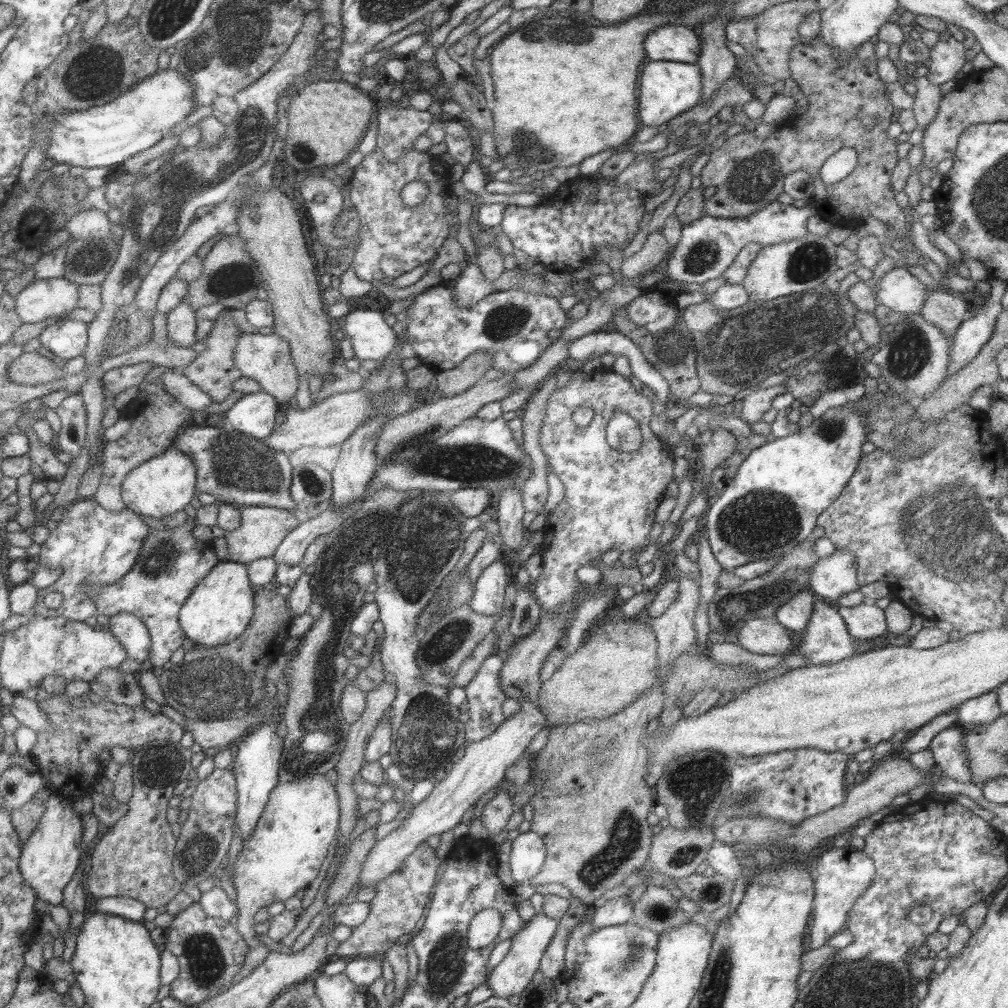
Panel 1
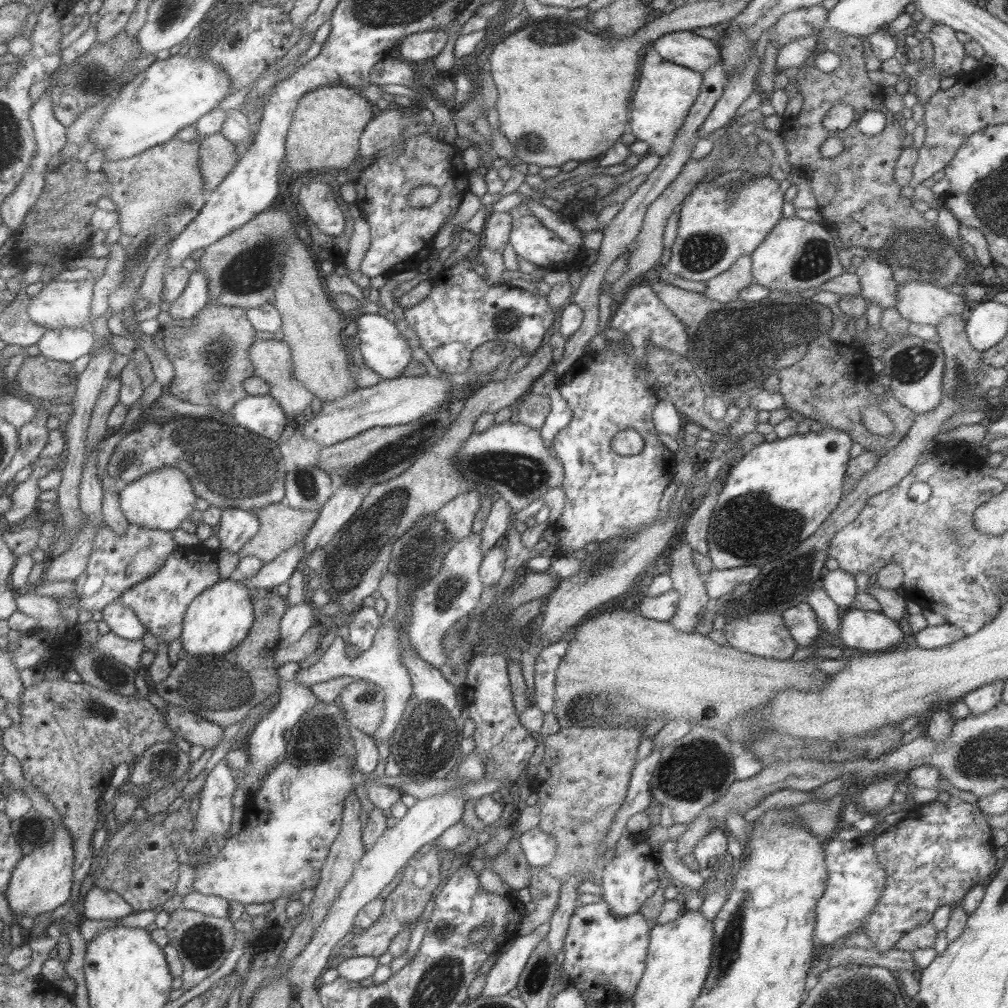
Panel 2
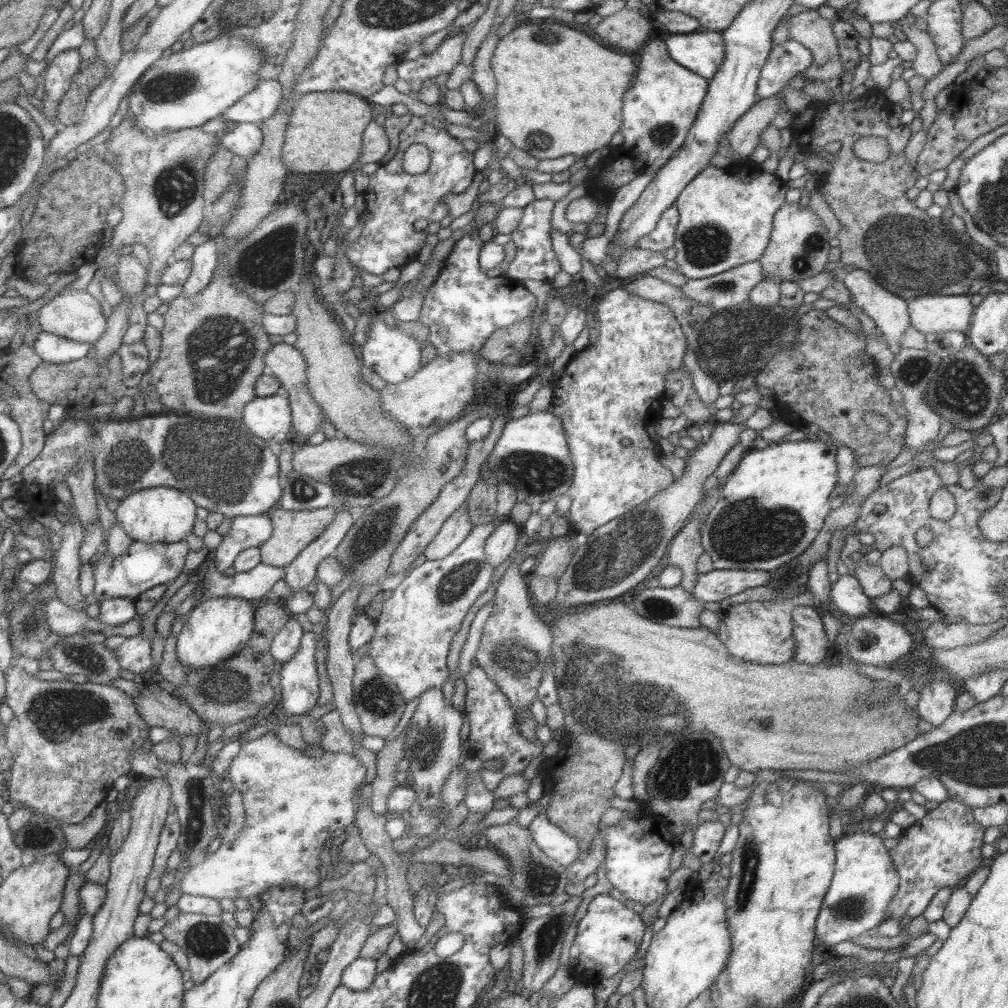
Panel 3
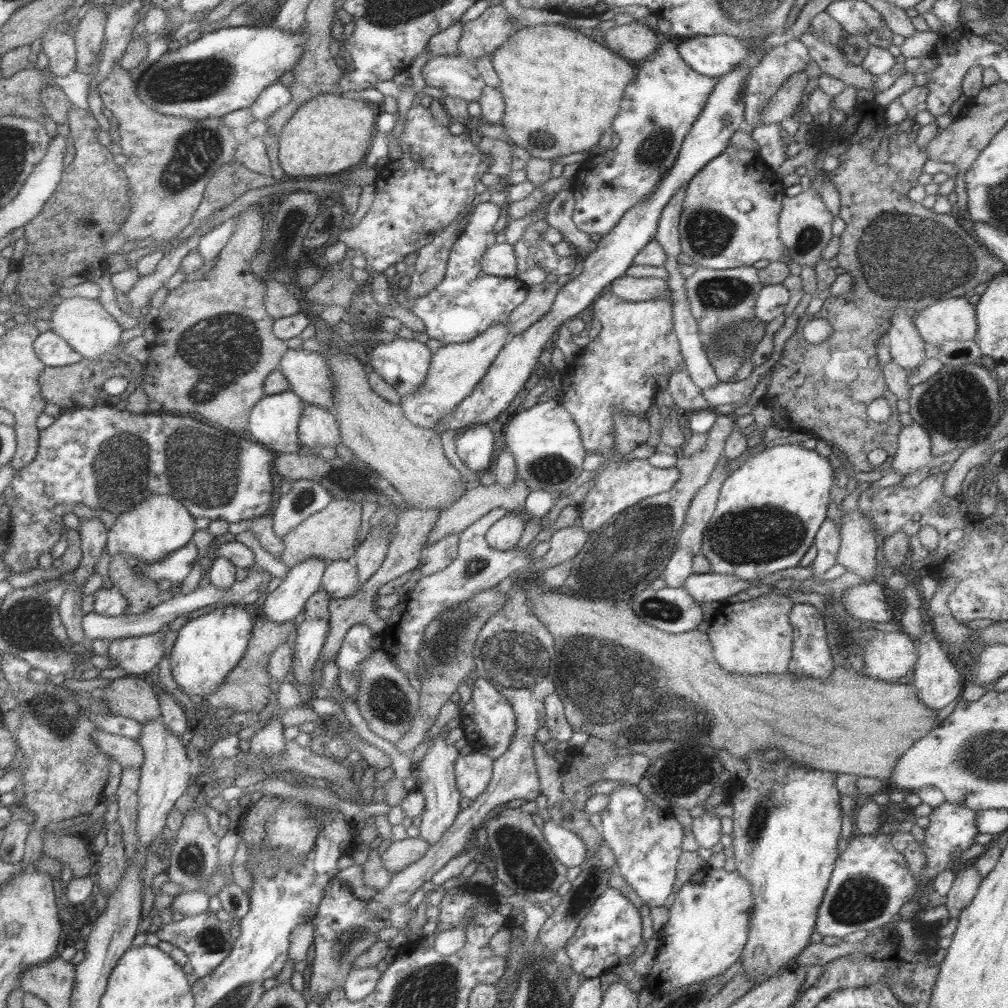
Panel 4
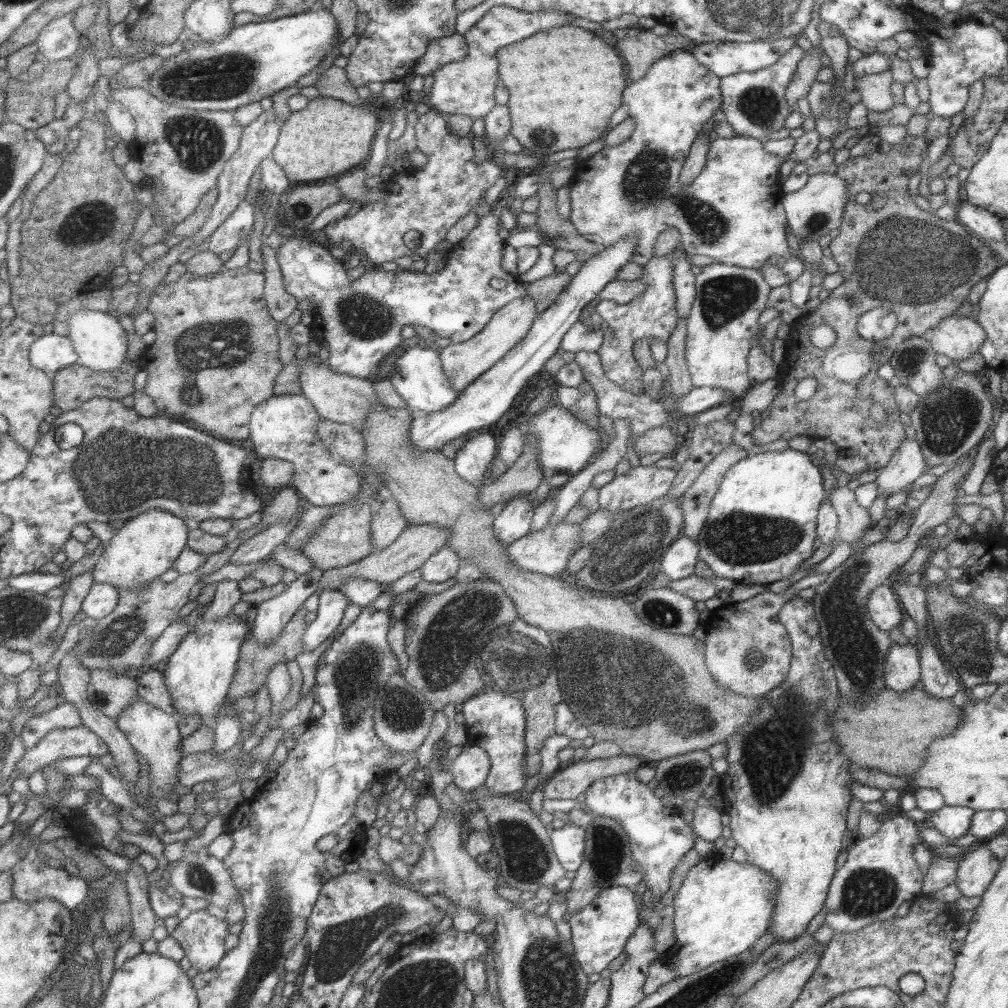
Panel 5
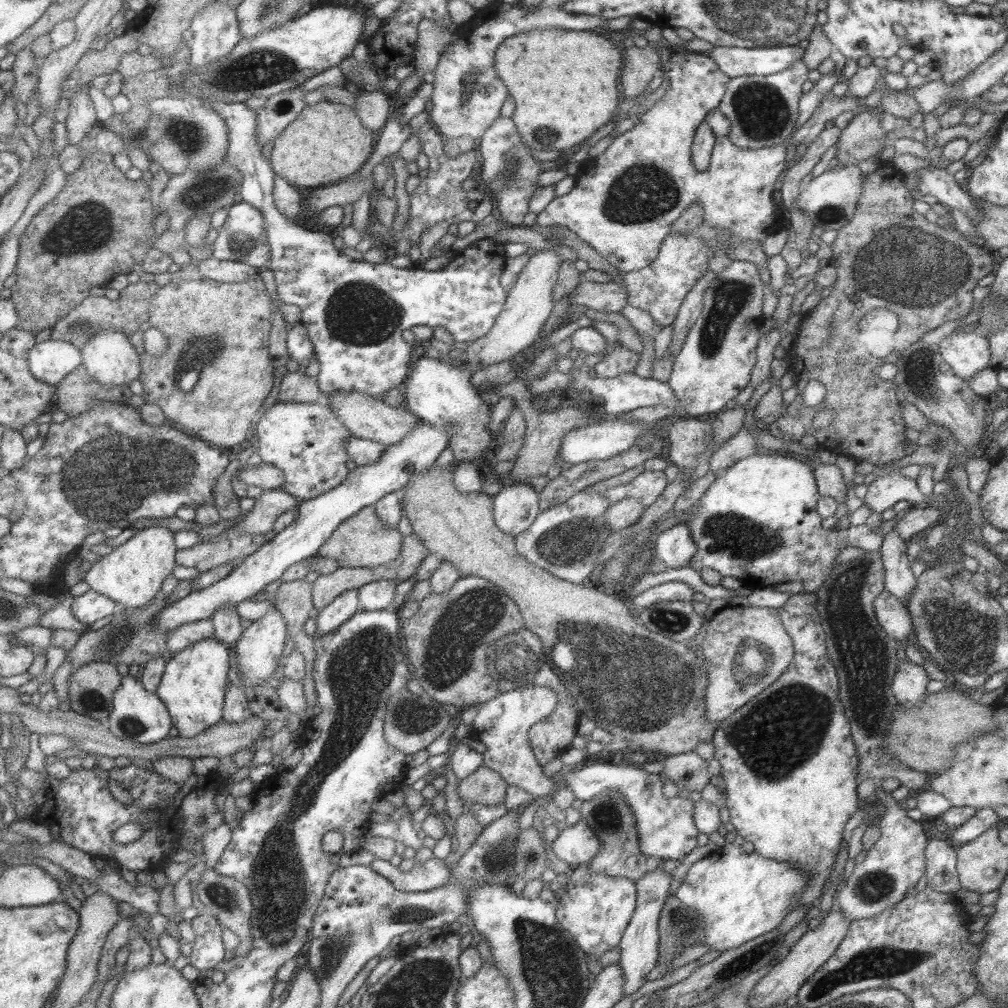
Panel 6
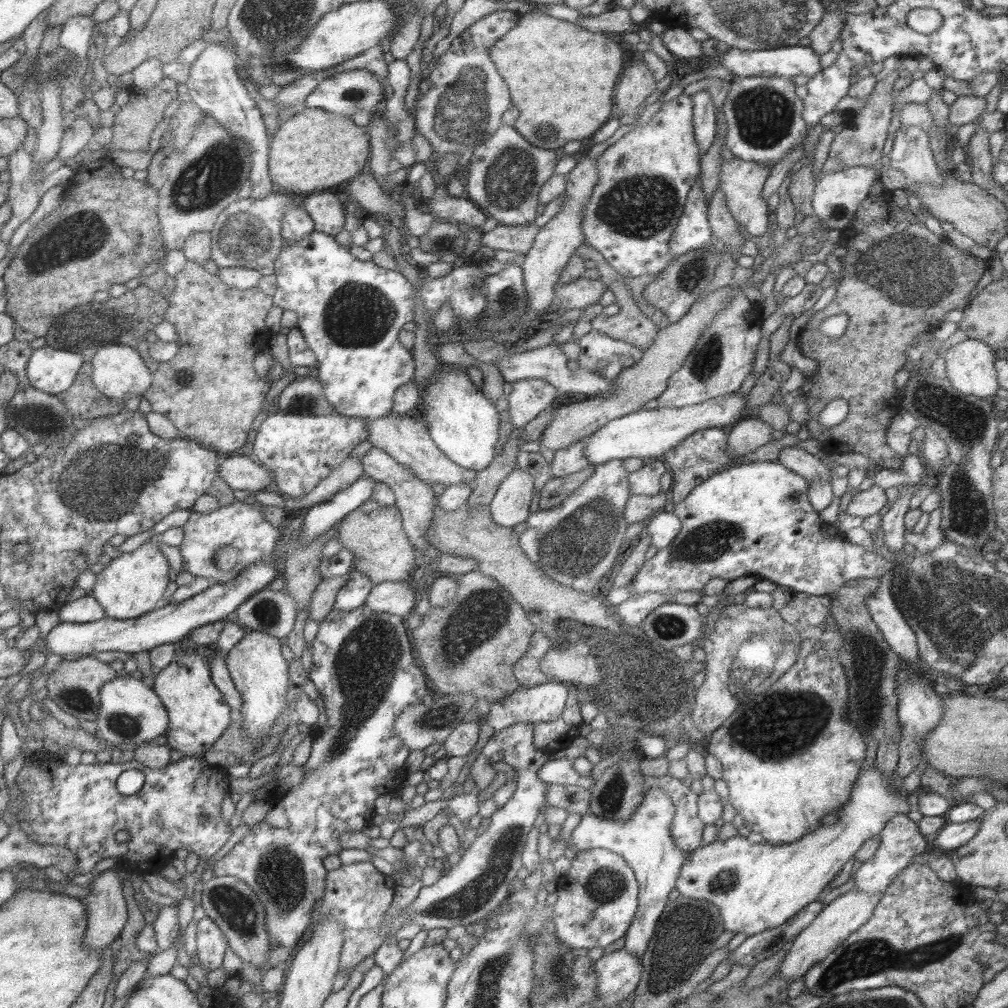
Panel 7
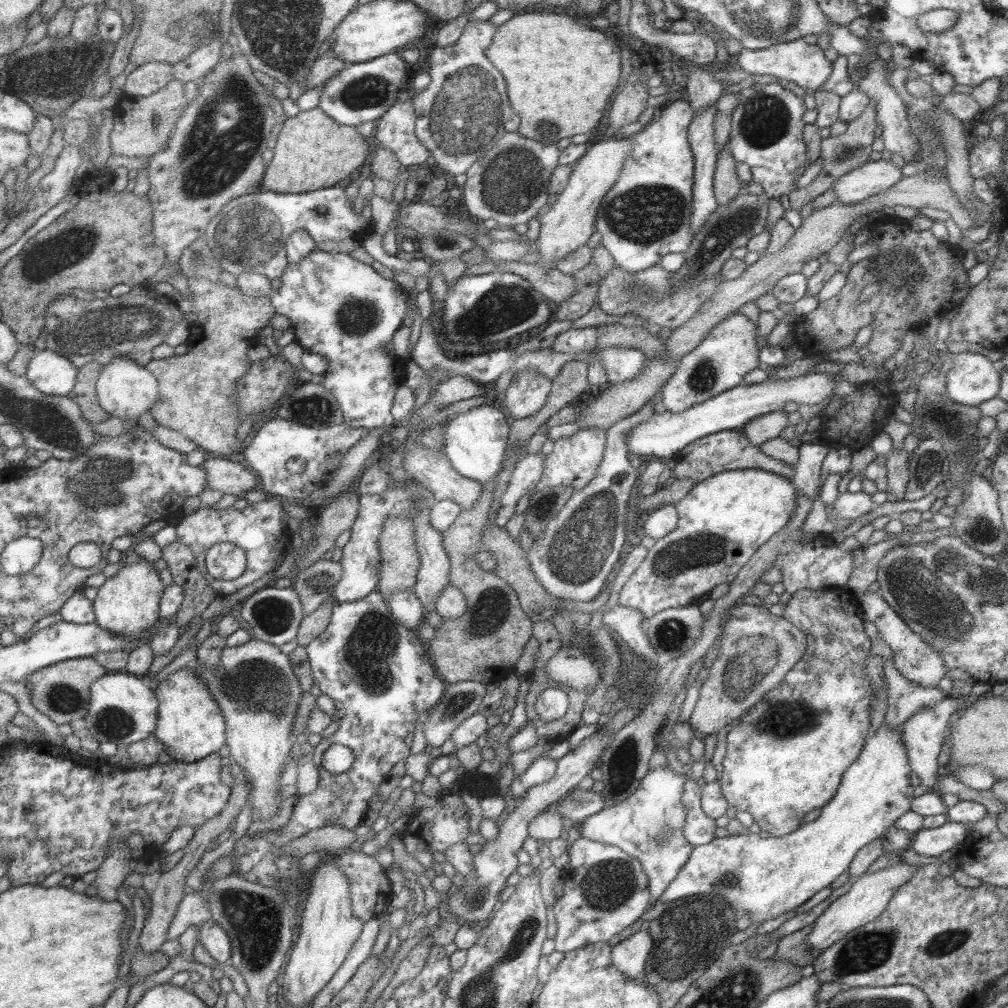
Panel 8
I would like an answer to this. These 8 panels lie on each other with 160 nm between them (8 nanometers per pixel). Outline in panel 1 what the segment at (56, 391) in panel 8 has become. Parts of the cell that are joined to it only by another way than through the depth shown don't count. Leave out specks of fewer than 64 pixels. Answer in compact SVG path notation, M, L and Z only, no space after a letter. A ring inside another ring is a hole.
M55 318L51 326L44 328L38 336L41 346L54 356L69 360L84 351L87 342L88 324L79 320Z

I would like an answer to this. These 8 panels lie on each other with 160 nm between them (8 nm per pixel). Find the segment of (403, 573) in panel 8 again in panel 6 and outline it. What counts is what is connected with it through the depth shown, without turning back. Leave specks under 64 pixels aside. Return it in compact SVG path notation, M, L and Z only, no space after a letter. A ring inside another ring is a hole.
M373 506L364 507L354 517L347 518L333 533L326 542L317 550L317 556L321 558L333 558L339 568L377 568L381 565L389 565L389 562L397 559L401 550L403 537L398 530L385 528L381 520L377 518Z

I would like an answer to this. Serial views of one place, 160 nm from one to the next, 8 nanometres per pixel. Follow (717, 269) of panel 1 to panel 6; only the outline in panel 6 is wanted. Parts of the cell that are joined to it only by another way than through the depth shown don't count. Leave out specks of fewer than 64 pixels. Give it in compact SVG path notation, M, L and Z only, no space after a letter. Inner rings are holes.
M672 52L669 56L669 60L665 64L661 64L660 70L662 72L663 80L668 79L669 86L665 91L664 96L657 100L651 108L647 109L645 112L640 114L637 119L635 119L635 124L631 129L626 130L622 134L619 134L613 138L613 141L601 155L591 158L585 161L580 166L579 173L575 176L576 183L575 186L567 194L563 196L554 196L548 205L539 214L536 214L536 224L539 226L564 226L568 228L572 233L575 233L585 244L591 246L593 250L599 253L599 256L607 259L607 262L614 266L617 270L622 273L631 272L634 270L639 270L640 268L645 268L657 255L662 243L662 240L670 232L670 226L672 222L679 218L679 215L685 210L691 203L698 202L700 209L703 210L703 222L702 226L706 227L703 232L699 234L699 238L702 239L711 250L721 254L724 252L724 244L722 244L723 239L728 239L729 237L737 237L743 239L744 241L757 241L760 242L773 232L777 232L780 227L783 227L783 213L785 210L782 208L774 208L771 202L771 194L774 191L773 183L775 182L779 172L783 170L785 166L785 157L787 157L787 148L785 146L776 145L773 147L766 147L758 150L743 150L739 147L735 147L733 143L728 140L728 137L715 137L714 147L711 150L710 165L707 166L705 170L697 170L693 168L690 158L690 149L694 137L695 129L697 125L704 120L707 112L714 109L721 101L722 95L725 91L725 85L729 82L730 78L727 77L723 72L720 72L715 66L715 62L711 61L708 55L698 54L698 53L687 53L687 52Z

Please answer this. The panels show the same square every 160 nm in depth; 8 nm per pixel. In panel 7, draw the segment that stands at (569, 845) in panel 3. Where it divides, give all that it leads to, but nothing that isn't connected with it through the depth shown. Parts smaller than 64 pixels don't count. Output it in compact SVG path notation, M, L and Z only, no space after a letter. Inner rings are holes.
M649 787L644 791L640 803L632 810L627 820L616 821L591 813L580 815L580 821L571 831L570 840L577 850L602 848L618 854L632 868L638 882L638 907L633 920L624 934L624 949L641 956L649 939L655 932L655 925L662 910L669 902L667 896L675 886L686 852L678 849L670 833L670 822L674 814L671 799L663 789Z

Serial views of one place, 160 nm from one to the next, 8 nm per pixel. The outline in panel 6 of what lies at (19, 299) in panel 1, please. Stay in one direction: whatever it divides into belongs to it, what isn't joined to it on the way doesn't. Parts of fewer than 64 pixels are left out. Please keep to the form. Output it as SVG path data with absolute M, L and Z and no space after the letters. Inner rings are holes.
M104 328L89 336L80 353L87 374L99 384L127 386L139 379L140 357L122 332Z

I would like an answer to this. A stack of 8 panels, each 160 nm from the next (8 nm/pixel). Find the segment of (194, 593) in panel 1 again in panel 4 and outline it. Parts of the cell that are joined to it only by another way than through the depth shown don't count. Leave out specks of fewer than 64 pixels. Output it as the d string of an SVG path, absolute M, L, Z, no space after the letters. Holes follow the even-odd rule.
M239 604L221 607L187 620L177 630L177 639L169 655L171 676L178 689L201 698L215 692L240 662L249 643L253 624L249 614Z

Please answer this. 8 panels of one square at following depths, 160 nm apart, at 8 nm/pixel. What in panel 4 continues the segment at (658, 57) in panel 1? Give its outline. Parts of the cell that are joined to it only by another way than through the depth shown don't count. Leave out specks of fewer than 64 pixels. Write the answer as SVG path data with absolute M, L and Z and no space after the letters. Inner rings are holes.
M725 34L675 39L682 62L698 74L719 79L743 63L749 55L741 37Z

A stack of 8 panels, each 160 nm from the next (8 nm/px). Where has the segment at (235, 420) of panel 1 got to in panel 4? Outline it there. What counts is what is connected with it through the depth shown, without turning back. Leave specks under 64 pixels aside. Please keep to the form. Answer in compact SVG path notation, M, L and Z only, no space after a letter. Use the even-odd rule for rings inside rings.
M291 390L277 394L263 395L248 414L249 429L246 431L255 442L262 444L276 454L295 454L304 450L298 435L298 420L301 416L304 402Z

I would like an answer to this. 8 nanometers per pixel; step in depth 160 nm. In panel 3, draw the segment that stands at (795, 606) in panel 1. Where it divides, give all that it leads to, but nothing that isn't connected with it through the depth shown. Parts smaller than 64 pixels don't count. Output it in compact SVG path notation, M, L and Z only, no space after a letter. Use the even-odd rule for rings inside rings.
M812 605L796 606L791 611L795 650L793 661L815 666L821 664L829 641L825 637L818 610Z

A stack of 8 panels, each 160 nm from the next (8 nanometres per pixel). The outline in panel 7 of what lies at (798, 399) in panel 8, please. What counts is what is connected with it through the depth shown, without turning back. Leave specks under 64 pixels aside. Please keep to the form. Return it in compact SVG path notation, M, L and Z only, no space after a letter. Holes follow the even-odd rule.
M735 391L707 399L696 405L687 405L681 408L639 409L621 415L611 419L607 424L587 436L588 441L584 453L588 462L593 465L611 459L623 460L631 457L663 459L668 450L675 448L694 432L713 427L728 429L741 418L745 418L746 397L739 391Z

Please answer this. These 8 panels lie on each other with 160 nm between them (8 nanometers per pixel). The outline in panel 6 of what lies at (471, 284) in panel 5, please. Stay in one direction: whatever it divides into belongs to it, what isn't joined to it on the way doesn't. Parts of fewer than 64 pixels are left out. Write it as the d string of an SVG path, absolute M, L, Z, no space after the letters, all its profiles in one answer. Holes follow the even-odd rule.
M205 100L199 105L214 110L224 120L229 139L226 161L242 174L242 183L238 190L241 201L259 210L265 221L270 246L268 266L274 274L276 300L281 305L298 306L301 311L299 322L305 327L308 339L312 342L312 351L319 362L320 371L316 375L316 381L320 392L358 392L381 399L388 390L398 387L406 380L413 365L409 363L411 345L405 343L401 337L401 332L411 326L442 326L455 341L473 342L487 334L494 325L495 317L507 298L507 293L499 284L506 259L503 244L489 236L473 241L464 251L457 251L446 267L435 271L424 270L419 265L395 268L387 260L382 263L353 260L343 254L341 248L333 246L334 234L313 231L306 225L291 222L276 209L272 197L276 174L270 168L270 160L261 154L262 146L257 142L256 112L241 102Z

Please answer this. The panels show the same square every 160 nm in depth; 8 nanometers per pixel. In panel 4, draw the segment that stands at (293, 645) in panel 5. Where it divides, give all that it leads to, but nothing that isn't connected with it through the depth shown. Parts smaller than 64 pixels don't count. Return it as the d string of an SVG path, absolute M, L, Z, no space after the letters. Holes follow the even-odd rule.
M266 616L257 617L253 624L249 643L240 662L218 686L218 689L203 696L203 706L211 704L213 708L229 707L237 712L254 712L257 714L265 707L269 691L270 676L266 670L270 654L279 646L289 643L295 635L296 626L293 621L275 625Z

